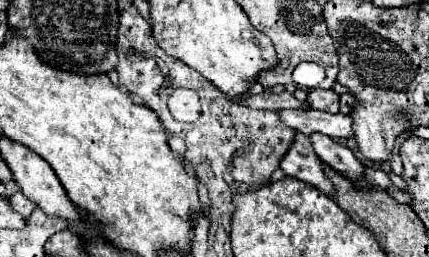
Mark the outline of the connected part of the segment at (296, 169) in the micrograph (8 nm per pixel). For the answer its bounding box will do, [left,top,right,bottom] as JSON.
[280,132,334,194]

